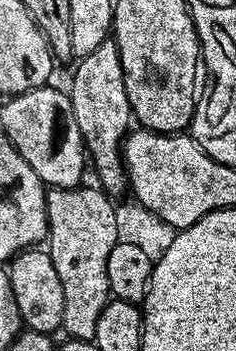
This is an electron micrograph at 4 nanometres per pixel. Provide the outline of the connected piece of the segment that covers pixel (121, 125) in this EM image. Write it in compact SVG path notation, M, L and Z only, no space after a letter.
M109 37L93 49L93 53L82 56L75 67L75 76L71 79L69 94L73 105L73 117L77 117L77 129L81 129L83 146L89 156L89 163L95 166L95 175L98 186L112 197L118 197L122 191L128 190L127 167L123 164L123 141L129 134L129 128L133 123L129 97L125 93L125 77L121 69L121 57L114 38Z

